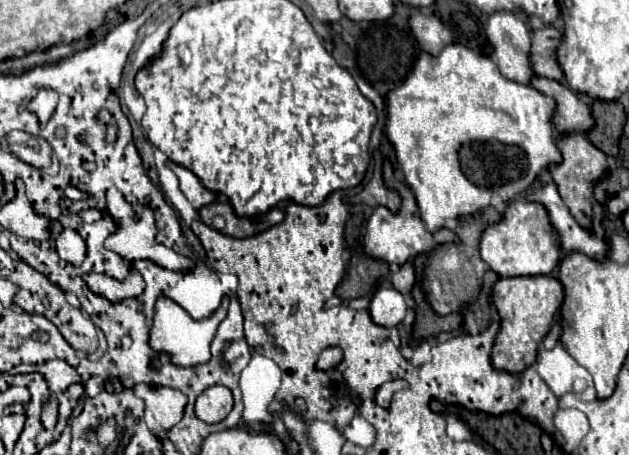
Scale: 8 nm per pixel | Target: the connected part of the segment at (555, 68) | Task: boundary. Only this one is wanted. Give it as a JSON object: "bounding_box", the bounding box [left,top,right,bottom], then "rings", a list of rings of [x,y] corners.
{"bounding_box":[530,27,562,79],"rings":[[[544,27],[538,31],[532,31],[532,51],[530,51],[530,63],[538,77],[546,79],[562,79],[562,69],[556,61],[556,47],[560,43],[562,33],[554,27]]]}

